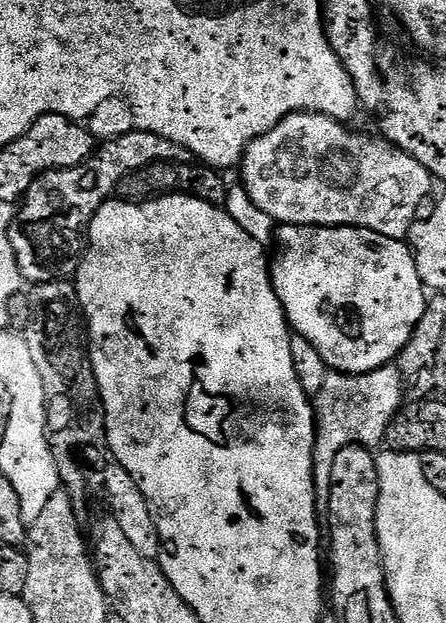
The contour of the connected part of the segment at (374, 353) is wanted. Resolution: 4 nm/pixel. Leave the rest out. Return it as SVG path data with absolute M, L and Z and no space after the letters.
M281 225L277 230L277 256L271 259L271 274L273 291L279 297L281 308L285 310L285 318L294 332L297 331L321 354L323 362L337 373L346 375L363 375L392 364L397 355L407 345L415 325L419 325L419 317L423 317L423 309L427 302L427 288L421 283L419 270L416 268L416 258L412 250L402 240L383 237L371 229L362 227L290 227Z

